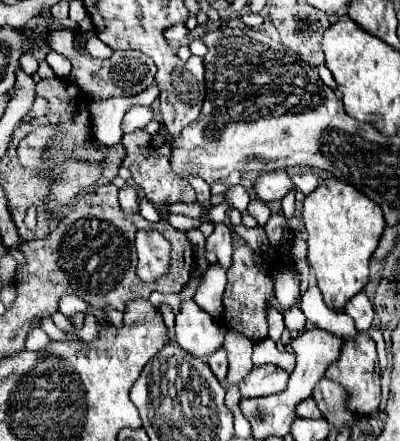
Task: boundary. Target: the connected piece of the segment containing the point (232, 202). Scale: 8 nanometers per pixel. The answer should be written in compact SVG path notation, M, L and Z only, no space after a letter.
M241 185L231 186L225 190L225 202L229 204L229 208L237 208L239 212L243 212L250 201L249 193Z

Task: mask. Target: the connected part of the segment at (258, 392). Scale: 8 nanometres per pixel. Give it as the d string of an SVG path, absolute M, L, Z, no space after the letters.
M273 364L253 366L253 370L239 382L241 398L257 398L277 394L287 386L289 374Z

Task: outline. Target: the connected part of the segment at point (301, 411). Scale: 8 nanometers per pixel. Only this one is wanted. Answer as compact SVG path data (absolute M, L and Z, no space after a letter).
M307 398L307 400L303 400L303 402L299 404L297 416L303 416L303 418L319 418L319 416L323 416L323 414L319 412L315 400L313 400L313 398Z

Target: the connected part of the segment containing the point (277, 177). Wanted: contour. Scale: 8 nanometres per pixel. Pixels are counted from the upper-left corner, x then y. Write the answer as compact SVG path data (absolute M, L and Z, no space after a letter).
M267 172L255 180L255 196L261 202L281 200L291 188L295 188L295 186L287 172Z

